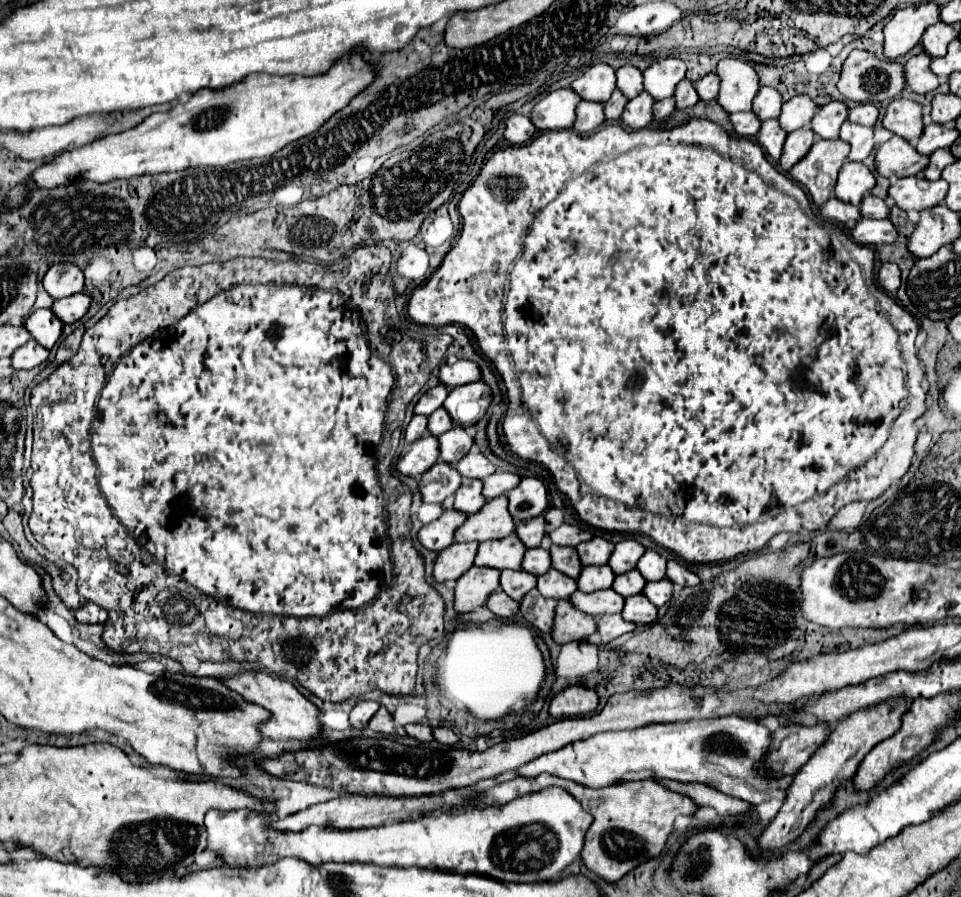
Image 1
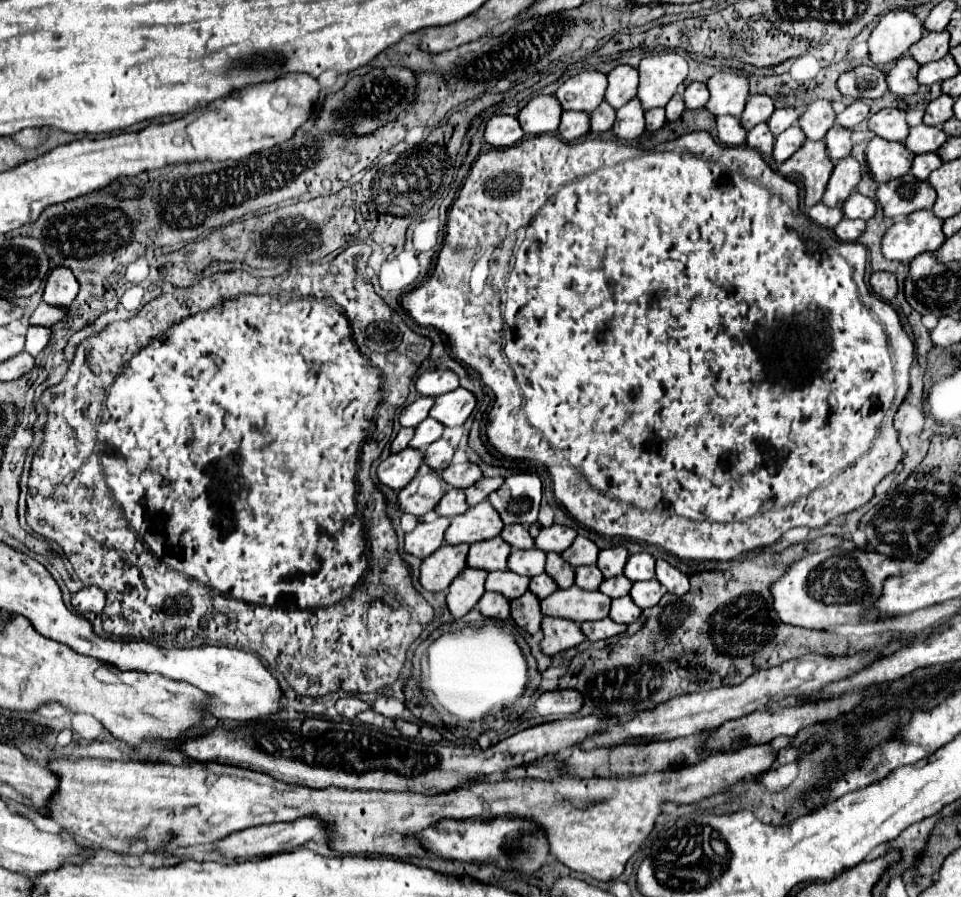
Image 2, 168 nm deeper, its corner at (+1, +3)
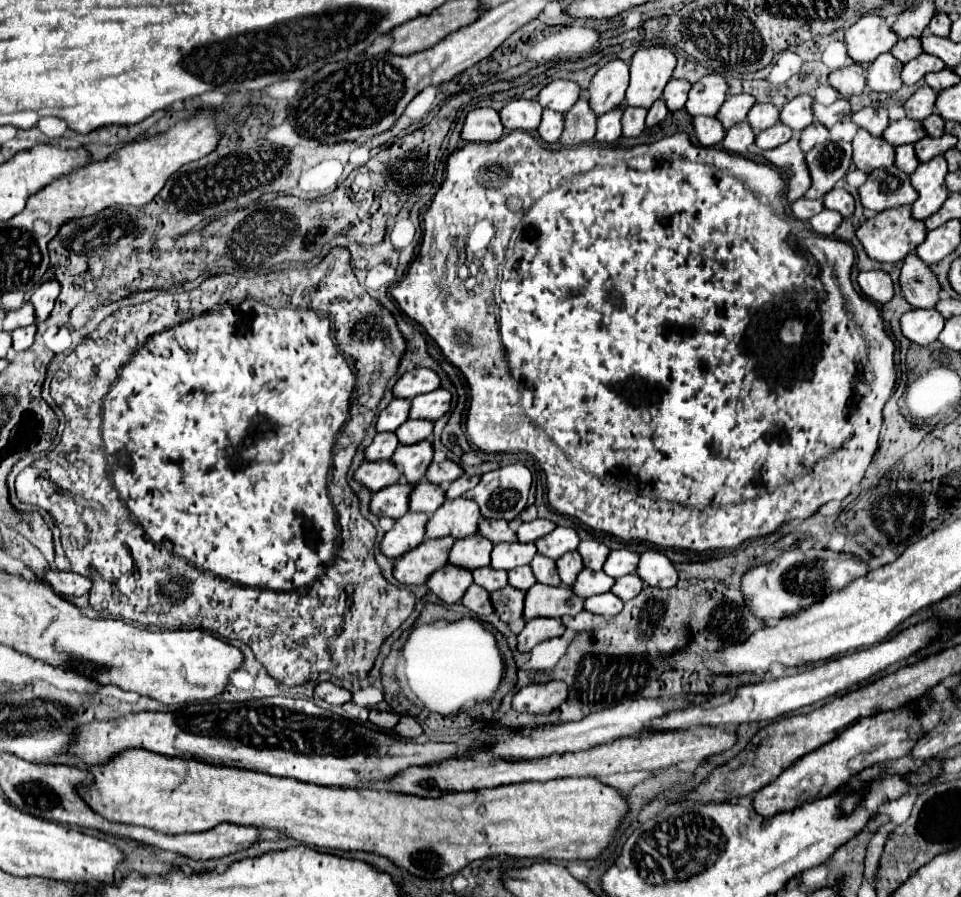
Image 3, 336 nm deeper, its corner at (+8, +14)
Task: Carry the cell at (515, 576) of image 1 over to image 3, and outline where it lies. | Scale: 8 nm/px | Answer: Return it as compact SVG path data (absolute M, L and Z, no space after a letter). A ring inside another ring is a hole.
M490 566L476 568L472 572L472 576L474 576L474 584L482 586L488 592L500 590L500 588L504 588L508 584L508 574L504 570L492 570Z

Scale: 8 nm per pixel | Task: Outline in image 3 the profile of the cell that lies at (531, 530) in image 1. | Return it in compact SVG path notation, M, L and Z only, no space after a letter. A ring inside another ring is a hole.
M482 520L478 524L478 534L488 538L492 544L516 542L516 532L512 532L508 522L504 522L504 520Z

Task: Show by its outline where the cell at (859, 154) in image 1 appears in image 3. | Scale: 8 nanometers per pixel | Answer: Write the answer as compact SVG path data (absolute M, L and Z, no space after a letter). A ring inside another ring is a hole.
M812 122L810 126L806 126L806 130L800 132L800 148L804 152L808 152L814 144L820 144L820 142L826 142L830 138L828 130L820 124L820 122Z

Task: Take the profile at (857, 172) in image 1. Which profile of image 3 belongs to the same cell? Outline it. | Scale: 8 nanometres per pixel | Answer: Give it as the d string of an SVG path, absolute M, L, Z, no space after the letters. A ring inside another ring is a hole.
M822 142L806 152L806 166L812 178L812 186L804 198L822 198L830 192L838 180L848 172L852 158L852 146L848 142Z

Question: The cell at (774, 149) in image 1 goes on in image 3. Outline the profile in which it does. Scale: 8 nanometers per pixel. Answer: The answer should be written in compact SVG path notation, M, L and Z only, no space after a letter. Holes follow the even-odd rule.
M740 122L726 132L726 136L722 140L722 148L728 152L734 152L734 154L746 154L748 146L754 144L754 138L756 138L756 134L748 126L748 122Z

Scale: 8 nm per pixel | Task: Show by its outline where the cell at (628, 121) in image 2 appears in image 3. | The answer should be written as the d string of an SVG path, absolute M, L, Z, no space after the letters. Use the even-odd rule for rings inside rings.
M622 106L618 110L612 110L612 112L604 114L604 116L600 116L598 118L598 130L596 130L594 140L596 142L602 142L602 144L610 144L610 142L618 140L622 136L620 118L622 118Z

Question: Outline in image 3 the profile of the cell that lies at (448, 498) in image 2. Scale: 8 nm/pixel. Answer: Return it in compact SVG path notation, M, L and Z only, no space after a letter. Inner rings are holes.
M422 480L412 488L412 494L408 496L408 510L410 512L424 512L434 514L438 506L444 502L444 490L440 486L432 486L432 482Z

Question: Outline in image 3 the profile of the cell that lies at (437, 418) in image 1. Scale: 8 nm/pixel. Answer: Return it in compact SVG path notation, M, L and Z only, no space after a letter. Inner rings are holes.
M408 420L408 422L404 422L404 426L400 426L400 430L396 430L398 442L416 444L416 442L428 440L432 434L432 426L434 426L434 422L428 422L428 420Z

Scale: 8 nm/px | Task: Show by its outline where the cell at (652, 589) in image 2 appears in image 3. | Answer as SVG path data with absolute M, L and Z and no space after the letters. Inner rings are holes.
M628 574L628 576L624 576L624 578L618 578L618 580L614 582L614 586L612 586L610 592L612 592L612 594L618 594L620 600L628 602L628 600L632 600L634 596L638 596L640 590L642 590L642 580L640 580L636 574Z

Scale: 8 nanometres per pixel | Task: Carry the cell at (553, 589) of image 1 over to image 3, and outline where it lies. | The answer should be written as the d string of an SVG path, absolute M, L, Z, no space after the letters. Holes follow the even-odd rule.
M520 566L520 568L508 572L508 584L526 592L530 586L536 584L536 578L534 578L530 566Z

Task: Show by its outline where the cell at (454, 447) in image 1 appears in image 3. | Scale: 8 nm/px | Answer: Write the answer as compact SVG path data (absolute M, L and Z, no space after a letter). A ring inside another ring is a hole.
M430 440L412 444L412 446L398 446L392 456L392 464L398 470L402 470L408 484L418 484L432 462L432 452L434 450Z

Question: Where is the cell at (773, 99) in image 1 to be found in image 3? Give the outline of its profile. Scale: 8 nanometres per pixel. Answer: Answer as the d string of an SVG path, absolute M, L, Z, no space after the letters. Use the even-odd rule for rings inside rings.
M738 94L738 96L730 96L730 100L726 100L718 114L716 114L716 120L724 126L724 130L728 130L730 126L746 120L746 114L748 110L752 108L756 100L750 96L750 94Z

